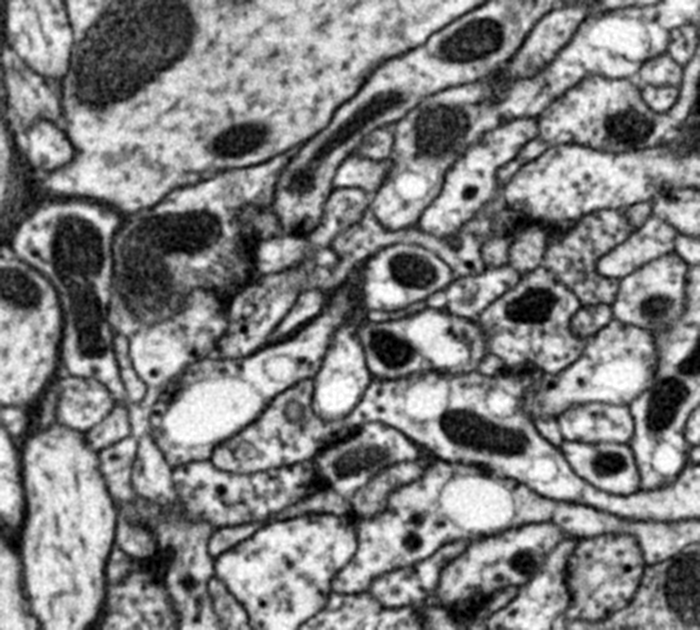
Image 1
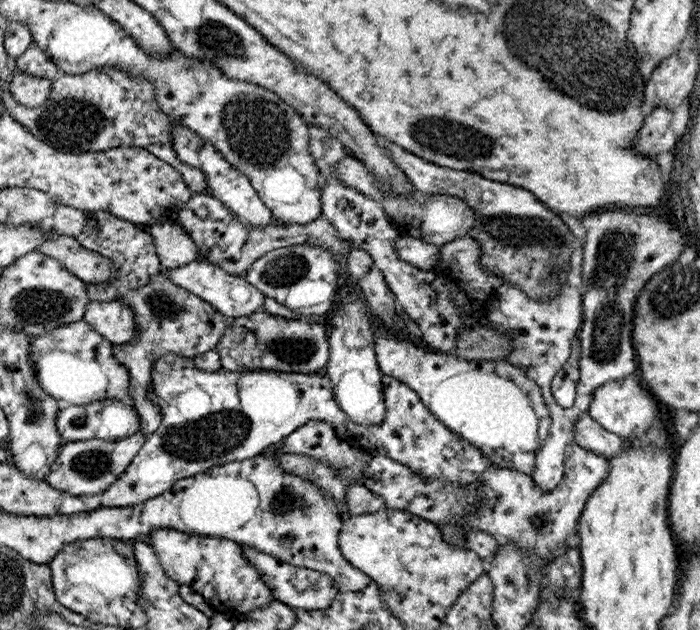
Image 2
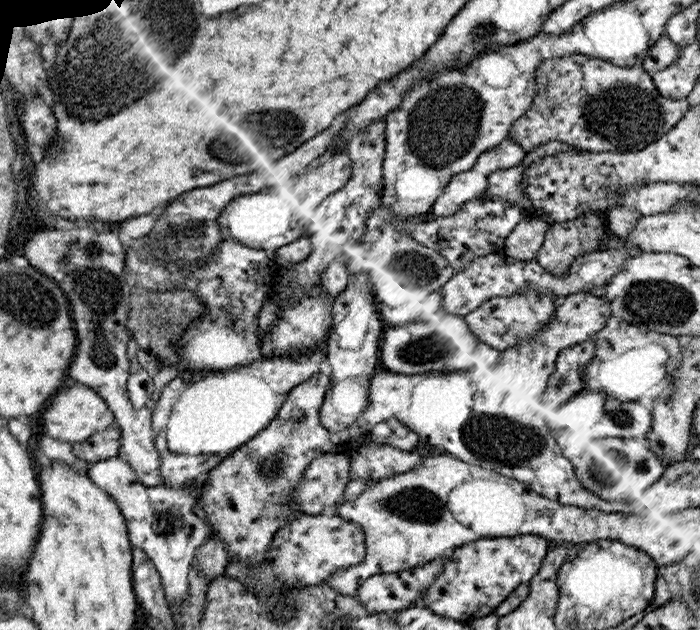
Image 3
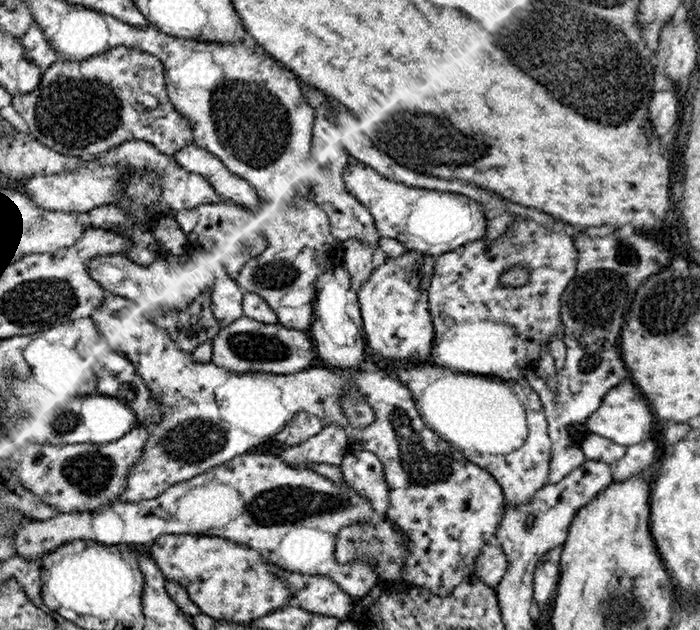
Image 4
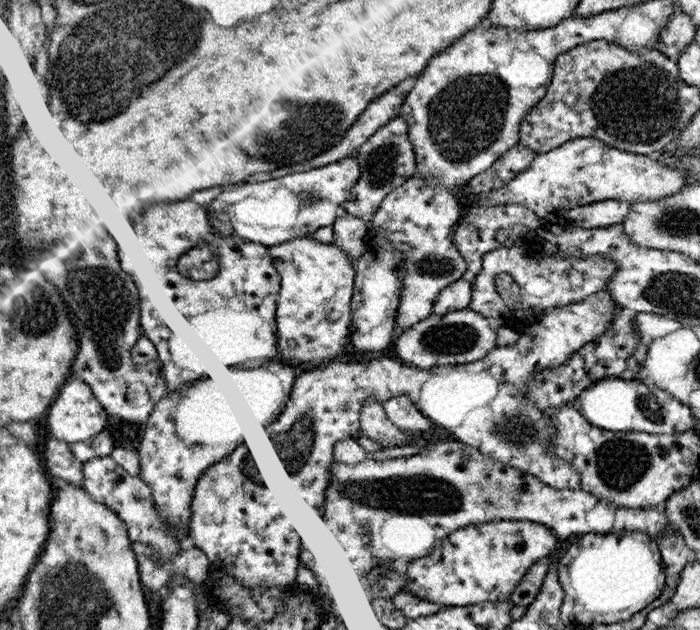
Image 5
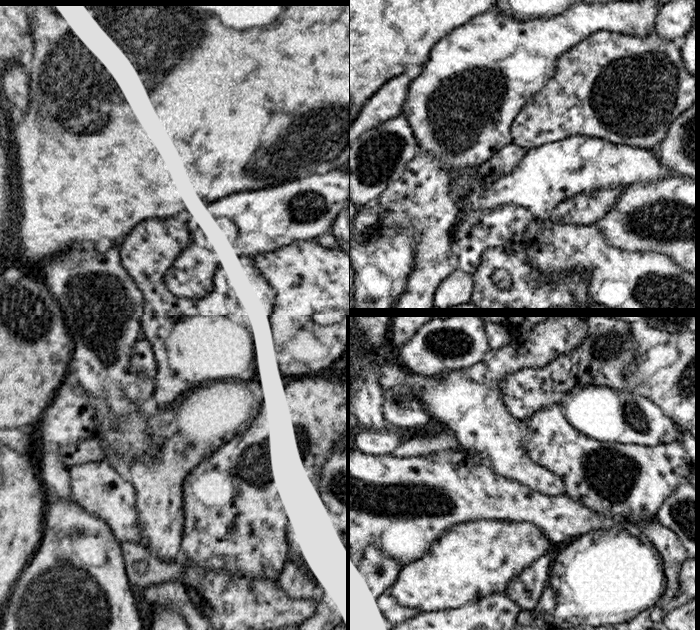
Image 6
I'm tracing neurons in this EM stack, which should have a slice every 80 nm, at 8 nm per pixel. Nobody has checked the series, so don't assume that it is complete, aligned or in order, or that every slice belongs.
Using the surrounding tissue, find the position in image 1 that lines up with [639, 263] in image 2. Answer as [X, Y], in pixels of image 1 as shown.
[60, 263]

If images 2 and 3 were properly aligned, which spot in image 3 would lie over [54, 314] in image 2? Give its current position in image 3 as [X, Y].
[642, 311]

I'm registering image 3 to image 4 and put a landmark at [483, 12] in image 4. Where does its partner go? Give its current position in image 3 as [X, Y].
[218, 11]

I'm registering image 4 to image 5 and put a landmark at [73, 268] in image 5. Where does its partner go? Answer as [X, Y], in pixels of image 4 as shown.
[619, 272]

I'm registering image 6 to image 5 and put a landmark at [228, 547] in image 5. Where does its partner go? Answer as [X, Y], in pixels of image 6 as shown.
[212, 552]

